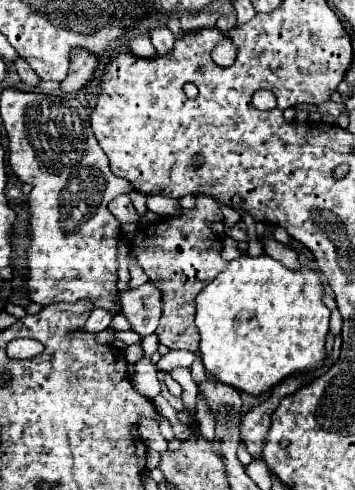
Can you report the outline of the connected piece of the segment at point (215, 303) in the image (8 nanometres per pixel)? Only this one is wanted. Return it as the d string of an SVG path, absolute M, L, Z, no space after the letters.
M267 253L259 257L241 255L239 259L229 261L227 269L221 271L221 275L217 275L197 297L195 325L201 333L199 355L207 373L225 385L251 395L261 395L291 373L319 367L325 359L325 337L329 333L331 315L323 303L323 295L325 287L319 273L305 265L299 269L289 269Z

